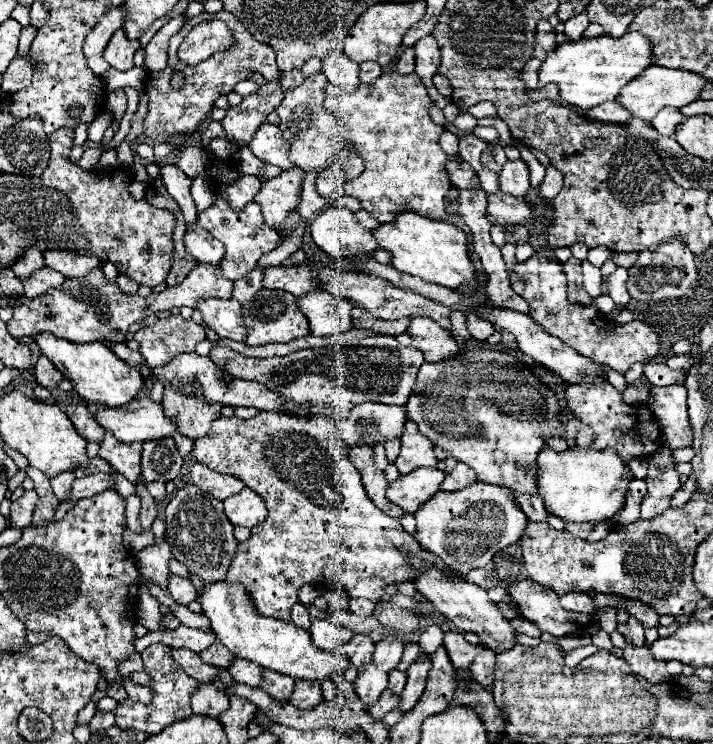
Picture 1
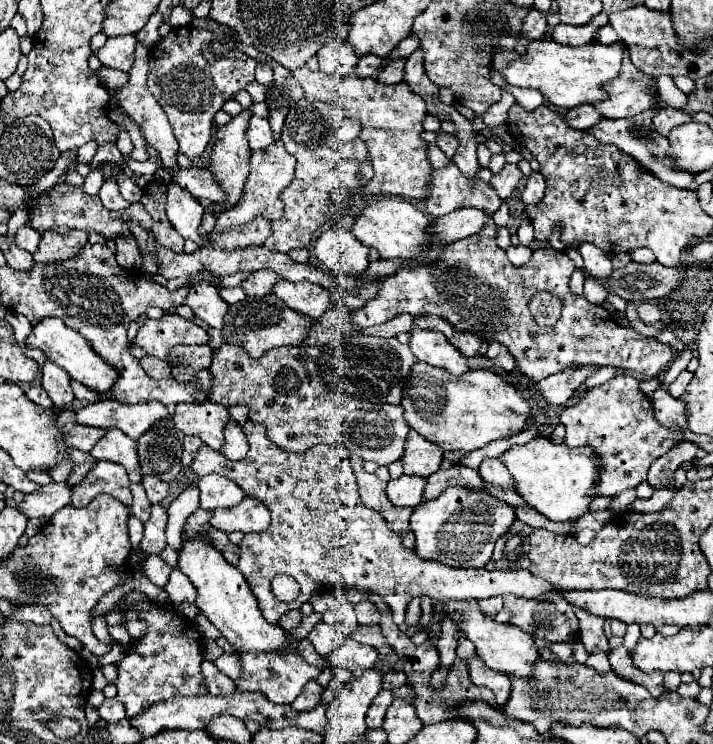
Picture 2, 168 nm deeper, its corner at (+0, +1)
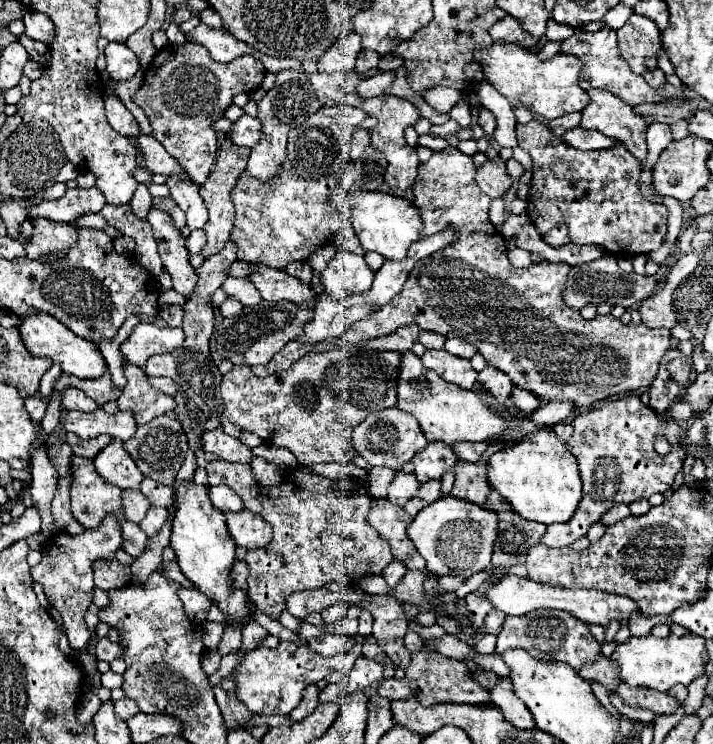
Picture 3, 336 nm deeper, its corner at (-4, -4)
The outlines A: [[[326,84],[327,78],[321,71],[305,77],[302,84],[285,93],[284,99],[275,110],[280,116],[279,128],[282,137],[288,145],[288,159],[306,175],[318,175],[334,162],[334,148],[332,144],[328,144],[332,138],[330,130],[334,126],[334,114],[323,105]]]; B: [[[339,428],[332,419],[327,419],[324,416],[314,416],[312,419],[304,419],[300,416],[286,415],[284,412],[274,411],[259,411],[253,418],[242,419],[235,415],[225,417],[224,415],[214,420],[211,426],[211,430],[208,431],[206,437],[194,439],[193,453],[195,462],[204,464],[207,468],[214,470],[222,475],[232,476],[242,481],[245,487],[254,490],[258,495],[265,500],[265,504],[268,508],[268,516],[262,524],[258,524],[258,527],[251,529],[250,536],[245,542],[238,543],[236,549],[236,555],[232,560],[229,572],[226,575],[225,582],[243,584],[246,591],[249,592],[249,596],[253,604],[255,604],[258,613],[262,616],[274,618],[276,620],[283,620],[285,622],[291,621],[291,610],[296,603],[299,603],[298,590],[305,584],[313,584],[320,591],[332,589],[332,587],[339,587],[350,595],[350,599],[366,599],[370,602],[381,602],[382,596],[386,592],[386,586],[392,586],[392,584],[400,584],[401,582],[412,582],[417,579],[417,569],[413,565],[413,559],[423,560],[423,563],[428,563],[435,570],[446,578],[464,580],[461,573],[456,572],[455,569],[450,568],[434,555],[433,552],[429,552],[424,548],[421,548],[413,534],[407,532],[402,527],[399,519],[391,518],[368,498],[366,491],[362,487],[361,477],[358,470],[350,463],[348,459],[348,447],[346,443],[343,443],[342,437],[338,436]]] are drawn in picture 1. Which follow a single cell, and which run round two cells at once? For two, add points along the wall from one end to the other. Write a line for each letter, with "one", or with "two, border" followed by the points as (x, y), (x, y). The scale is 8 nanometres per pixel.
A: one
B: one

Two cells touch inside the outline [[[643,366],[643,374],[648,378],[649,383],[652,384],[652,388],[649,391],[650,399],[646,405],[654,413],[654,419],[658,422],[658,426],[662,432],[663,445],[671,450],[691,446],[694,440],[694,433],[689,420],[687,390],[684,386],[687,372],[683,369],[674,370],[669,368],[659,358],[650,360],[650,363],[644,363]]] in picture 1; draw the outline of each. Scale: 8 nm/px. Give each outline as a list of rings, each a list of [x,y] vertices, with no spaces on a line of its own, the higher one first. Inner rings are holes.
[[[659,358],[644,363],[644,376],[648,378],[651,386],[666,387],[675,384],[685,383],[687,372],[685,370],[674,370],[667,364],[661,362]]]
[[[684,383],[666,387],[653,386],[649,392],[650,399],[646,405],[658,422],[663,445],[671,450],[691,446],[694,433],[689,420]]]

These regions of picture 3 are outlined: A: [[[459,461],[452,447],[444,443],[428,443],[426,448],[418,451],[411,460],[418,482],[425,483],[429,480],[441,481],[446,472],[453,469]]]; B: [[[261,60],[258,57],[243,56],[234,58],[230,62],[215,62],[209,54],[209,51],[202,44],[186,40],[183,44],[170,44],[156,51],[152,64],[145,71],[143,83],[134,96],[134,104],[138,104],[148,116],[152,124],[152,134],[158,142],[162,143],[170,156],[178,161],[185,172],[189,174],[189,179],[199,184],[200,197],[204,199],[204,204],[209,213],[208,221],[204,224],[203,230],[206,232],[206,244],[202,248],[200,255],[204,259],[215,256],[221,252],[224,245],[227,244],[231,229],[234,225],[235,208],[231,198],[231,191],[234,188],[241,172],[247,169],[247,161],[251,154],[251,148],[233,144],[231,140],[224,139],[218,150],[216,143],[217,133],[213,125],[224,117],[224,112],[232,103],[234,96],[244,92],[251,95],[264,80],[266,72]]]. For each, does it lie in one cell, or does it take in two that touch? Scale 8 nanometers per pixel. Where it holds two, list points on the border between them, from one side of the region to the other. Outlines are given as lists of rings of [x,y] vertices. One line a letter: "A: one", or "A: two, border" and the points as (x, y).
A: one
B: two, border (219, 150), (216, 153), (215, 160), (207, 177), (200, 185)

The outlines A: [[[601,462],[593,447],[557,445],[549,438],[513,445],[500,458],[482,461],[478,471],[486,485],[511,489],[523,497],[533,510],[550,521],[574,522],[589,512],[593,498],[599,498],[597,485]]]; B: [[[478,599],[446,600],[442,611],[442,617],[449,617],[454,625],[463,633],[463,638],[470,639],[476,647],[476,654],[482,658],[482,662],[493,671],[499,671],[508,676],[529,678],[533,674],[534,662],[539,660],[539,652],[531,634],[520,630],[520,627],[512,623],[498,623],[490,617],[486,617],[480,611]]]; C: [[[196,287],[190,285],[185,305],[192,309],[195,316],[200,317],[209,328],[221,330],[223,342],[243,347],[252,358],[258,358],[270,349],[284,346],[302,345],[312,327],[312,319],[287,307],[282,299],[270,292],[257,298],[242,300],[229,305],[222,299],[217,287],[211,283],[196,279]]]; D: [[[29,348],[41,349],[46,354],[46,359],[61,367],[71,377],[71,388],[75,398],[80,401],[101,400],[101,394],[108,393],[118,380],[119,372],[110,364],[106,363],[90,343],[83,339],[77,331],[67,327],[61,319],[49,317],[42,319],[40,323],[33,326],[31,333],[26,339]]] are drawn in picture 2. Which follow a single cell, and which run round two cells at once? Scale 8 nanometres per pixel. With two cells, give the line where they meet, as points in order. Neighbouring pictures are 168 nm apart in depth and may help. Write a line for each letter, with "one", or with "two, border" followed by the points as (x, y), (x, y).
A: two, border (500, 458), (509, 474), (515, 489)
B: one
C: two, border (229, 305), (223, 315), (223, 327), (220, 329)
D: two, border (71, 380), (75, 379), (82, 385), (88, 386), (100, 394)

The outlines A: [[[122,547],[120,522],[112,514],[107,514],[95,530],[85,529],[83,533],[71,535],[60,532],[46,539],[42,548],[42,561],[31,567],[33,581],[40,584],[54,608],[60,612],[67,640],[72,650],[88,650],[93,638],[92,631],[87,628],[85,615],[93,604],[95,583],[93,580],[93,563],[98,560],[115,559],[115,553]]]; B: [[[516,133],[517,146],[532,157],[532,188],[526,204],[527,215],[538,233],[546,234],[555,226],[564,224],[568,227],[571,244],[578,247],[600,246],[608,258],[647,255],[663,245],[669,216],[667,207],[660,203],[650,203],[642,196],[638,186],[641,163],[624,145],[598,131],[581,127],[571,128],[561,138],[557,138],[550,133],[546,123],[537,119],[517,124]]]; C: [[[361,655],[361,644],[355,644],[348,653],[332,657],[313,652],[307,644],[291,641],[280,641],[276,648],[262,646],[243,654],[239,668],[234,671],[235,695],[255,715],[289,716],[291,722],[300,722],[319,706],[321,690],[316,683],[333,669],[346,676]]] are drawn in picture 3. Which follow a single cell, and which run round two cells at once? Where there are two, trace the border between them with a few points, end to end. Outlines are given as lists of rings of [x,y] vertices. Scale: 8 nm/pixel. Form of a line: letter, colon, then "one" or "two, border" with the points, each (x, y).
A: one
B: two, border (561, 138), (566, 144), (582, 150), (610, 147), (618, 142)
C: two, border (315, 685), (311, 683), (301, 693), (301, 698), (289, 712), (289, 715)

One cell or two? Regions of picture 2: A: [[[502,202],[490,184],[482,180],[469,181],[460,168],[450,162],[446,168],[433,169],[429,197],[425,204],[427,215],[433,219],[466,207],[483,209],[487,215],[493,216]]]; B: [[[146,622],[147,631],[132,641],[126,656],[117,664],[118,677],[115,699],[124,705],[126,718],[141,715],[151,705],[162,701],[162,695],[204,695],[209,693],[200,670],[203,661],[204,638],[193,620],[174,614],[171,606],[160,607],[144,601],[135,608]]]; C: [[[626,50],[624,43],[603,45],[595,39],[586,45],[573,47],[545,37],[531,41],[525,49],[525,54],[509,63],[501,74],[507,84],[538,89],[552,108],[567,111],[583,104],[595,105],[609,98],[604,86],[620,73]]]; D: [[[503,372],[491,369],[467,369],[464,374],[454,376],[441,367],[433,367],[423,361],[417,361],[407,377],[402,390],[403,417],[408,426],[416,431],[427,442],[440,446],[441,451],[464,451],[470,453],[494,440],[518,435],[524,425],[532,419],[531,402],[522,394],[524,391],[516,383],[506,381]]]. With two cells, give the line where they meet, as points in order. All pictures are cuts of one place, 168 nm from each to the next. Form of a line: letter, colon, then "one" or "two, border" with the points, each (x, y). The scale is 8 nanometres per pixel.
A: one
B: one
C: one
D: one

